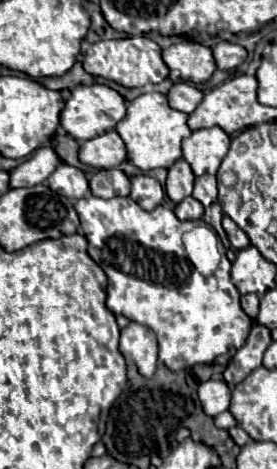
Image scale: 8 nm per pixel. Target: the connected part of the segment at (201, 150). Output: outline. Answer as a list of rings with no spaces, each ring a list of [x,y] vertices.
[[[221,127],[197,129],[191,137],[181,141],[181,151],[197,177],[205,173],[215,175],[219,163],[229,151],[229,135]]]

